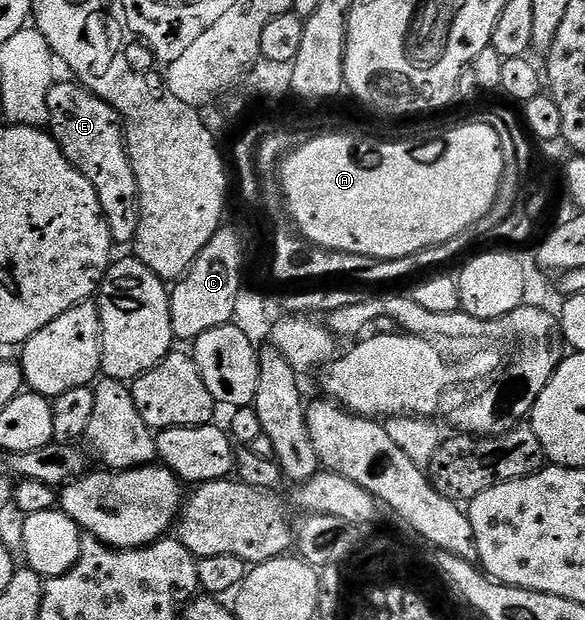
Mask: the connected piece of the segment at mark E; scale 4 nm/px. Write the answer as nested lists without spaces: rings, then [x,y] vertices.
[[[56,81],[46,97],[47,130],[55,139],[69,161],[94,185],[98,193],[98,205],[106,217],[113,244],[131,244],[136,237],[140,219],[140,194],[134,177],[128,149],[124,146],[122,120],[116,111],[98,96],[92,95],[76,81]]]

